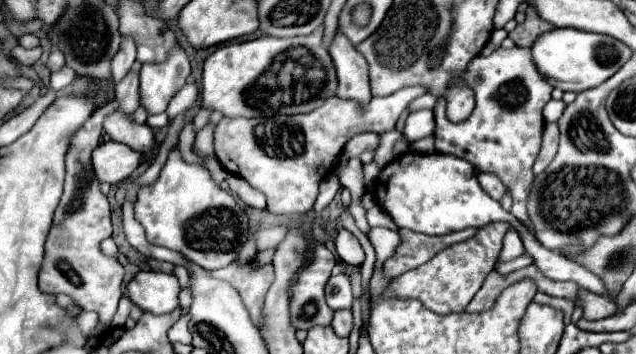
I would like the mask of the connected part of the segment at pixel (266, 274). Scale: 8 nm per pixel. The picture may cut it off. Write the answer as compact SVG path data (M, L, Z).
M229 264L227 268L211 272L211 276L231 284L233 272L235 272L235 286L233 288L241 294L243 304L247 306L255 326L261 326L259 318L261 318L261 308L263 308L265 294L269 290L271 282L273 282L273 266L269 264L269 266L263 266L261 270L253 270L249 264L245 264L245 266Z

